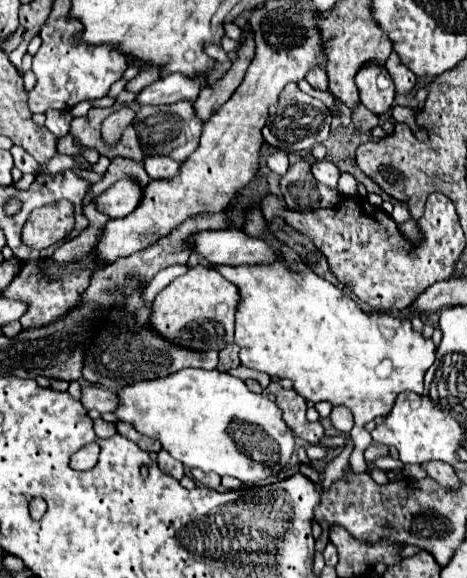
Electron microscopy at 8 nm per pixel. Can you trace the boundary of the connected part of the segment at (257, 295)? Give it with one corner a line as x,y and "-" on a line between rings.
260,210
248,212
244,232
250,232
250,236
266,236
266,242
278,250
280,258
273,263
258,266
214,266
224,278
238,286
242,296
236,310
234,336
236,344
240,346
242,366
264,372
268,376
290,378
294,390
308,402
316,404
326,400
332,406
350,408
350,412
354,414
354,428
350,432
350,438
354,440
354,452
350,456
350,466
354,468
354,472
364,472
366,460
362,456
362,450
366,450
372,442
372,436
364,430
364,424
378,416
386,416
402,390
414,390
416,394
422,394
424,374
434,364
436,344
430,338
424,338
422,332
414,332
408,318
398,318
380,310
366,312
340,288
316,276
314,271
300,260
297,252
268,232
266,220

